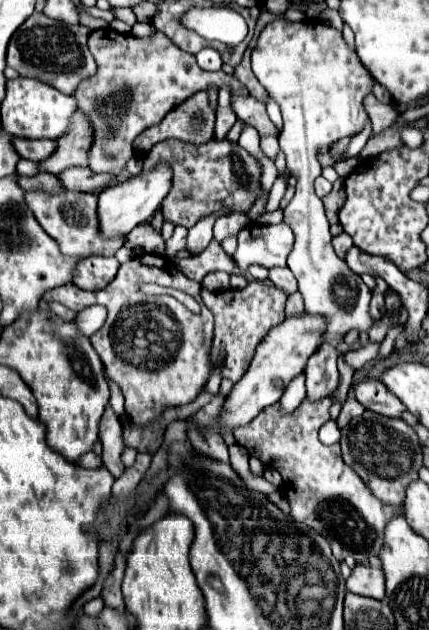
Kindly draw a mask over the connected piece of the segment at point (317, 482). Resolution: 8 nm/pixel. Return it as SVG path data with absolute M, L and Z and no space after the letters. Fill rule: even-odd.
M305 399L303 405L299 405L299 409L295 409L295 413L291 413L291 415L281 415L279 405L267 407L249 425L235 429L233 437L241 447L247 449L249 455L257 457L265 467L273 467L281 473L281 477L283 477L281 491L283 491L283 495L287 497L287 501L291 505L291 517L295 521L301 521L301 523L309 525L313 531L321 533L331 543L333 555L339 561L343 561L345 557L351 555L357 563L361 563L365 559L379 557L381 547L383 547L385 525L387 525L387 521L391 521L393 515L403 515L403 505L385 505L385 503L381 503L371 493L371 489L363 483L363 479L349 465L345 465L345 461L341 459L339 443L323 445L319 441L317 431L323 423L329 421L329 405L331 405L331 399L319 401L319 405L311 405Z

